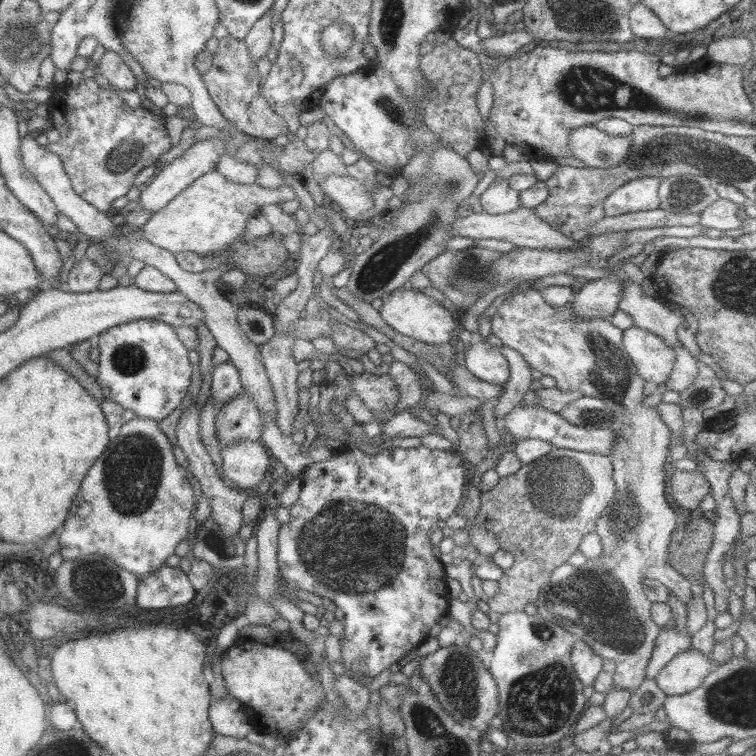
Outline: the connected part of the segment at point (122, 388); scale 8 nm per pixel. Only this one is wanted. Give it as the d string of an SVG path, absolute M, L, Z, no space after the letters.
M134 320L110 328L99 336L100 360L96 380L104 398L116 402L123 410L132 410L136 418L158 422L180 406L195 368L188 359L189 351L170 324Z

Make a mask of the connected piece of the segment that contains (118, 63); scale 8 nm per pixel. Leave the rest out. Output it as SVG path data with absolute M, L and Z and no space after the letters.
M106 50L97 67L100 70L98 77L104 83L112 85L118 92L136 90L137 82L132 70L116 52Z

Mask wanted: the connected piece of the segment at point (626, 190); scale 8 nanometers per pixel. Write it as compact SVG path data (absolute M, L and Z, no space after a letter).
M655 176L640 177L616 188L602 204L605 216L657 209L660 206L660 181L661 179Z

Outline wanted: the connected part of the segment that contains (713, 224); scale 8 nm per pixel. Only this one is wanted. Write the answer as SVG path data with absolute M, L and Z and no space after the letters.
M718 198L709 204L701 213L699 224L704 228L716 228L716 230L738 231L741 220L738 216L741 206Z

